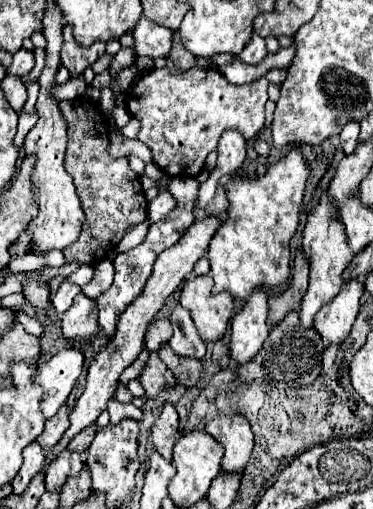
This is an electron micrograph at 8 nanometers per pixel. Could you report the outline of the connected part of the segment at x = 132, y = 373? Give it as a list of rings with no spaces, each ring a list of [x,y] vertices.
[[[146,348],[143,349],[141,354],[139,354],[137,360],[135,360],[135,362],[133,362],[131,366],[127,367],[124,370],[124,372],[121,374],[119,378],[119,381],[123,383],[125,386],[127,386],[130,380],[138,378],[141,370],[147,363],[150,353],[151,352],[149,352]]]

